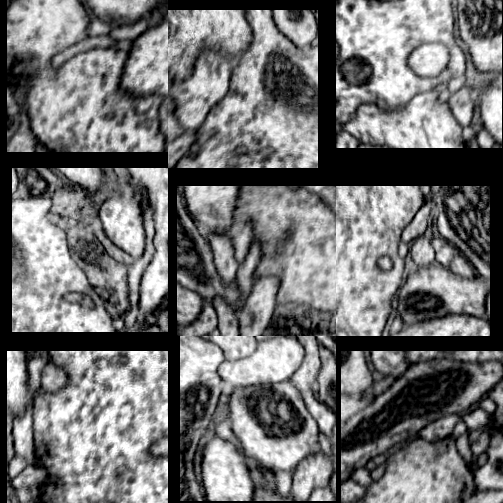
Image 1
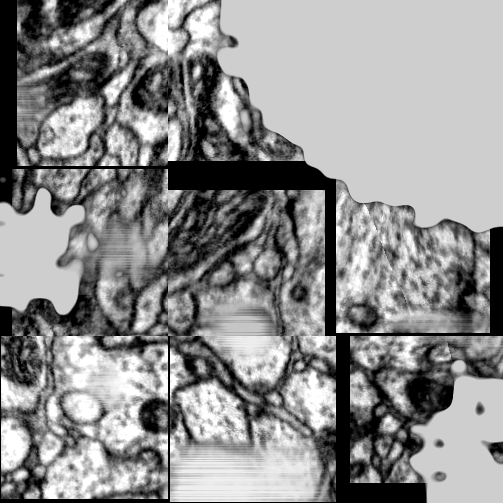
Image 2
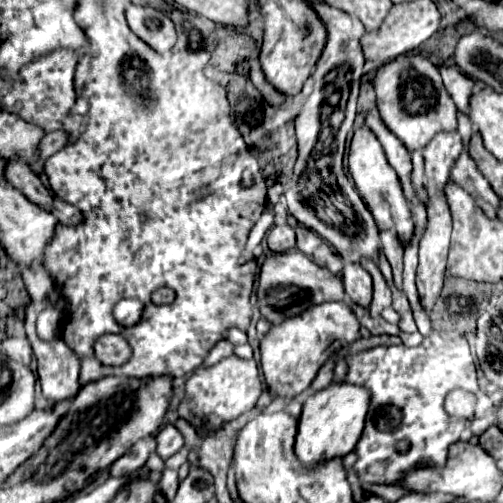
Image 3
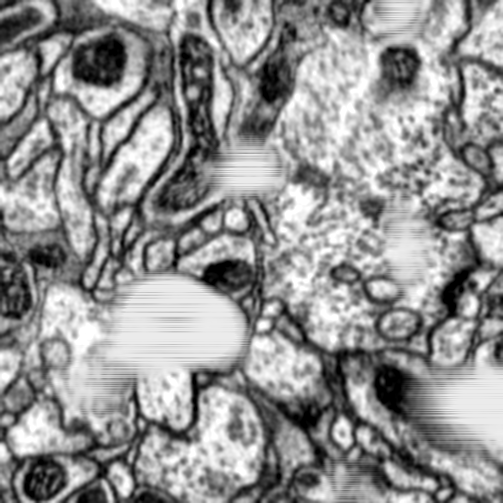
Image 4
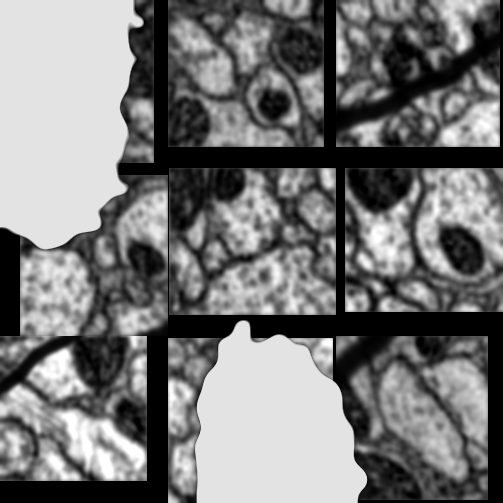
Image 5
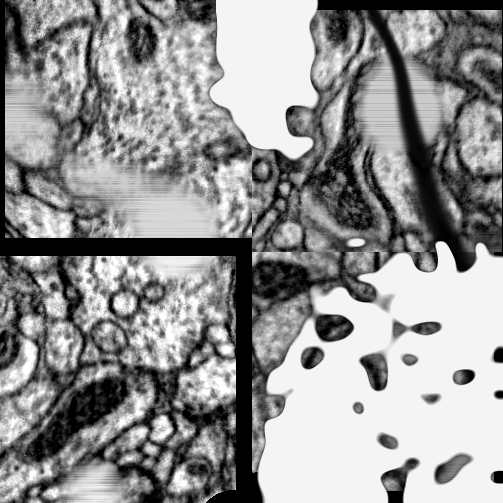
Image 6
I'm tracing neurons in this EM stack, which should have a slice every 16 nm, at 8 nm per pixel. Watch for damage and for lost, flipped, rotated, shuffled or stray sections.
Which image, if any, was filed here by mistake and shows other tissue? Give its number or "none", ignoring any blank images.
5

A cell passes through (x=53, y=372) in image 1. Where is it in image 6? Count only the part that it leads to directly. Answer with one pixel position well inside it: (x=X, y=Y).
(x=82, y=208)

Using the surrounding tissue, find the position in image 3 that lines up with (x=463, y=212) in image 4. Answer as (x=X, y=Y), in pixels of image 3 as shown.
(x=64, y=204)

